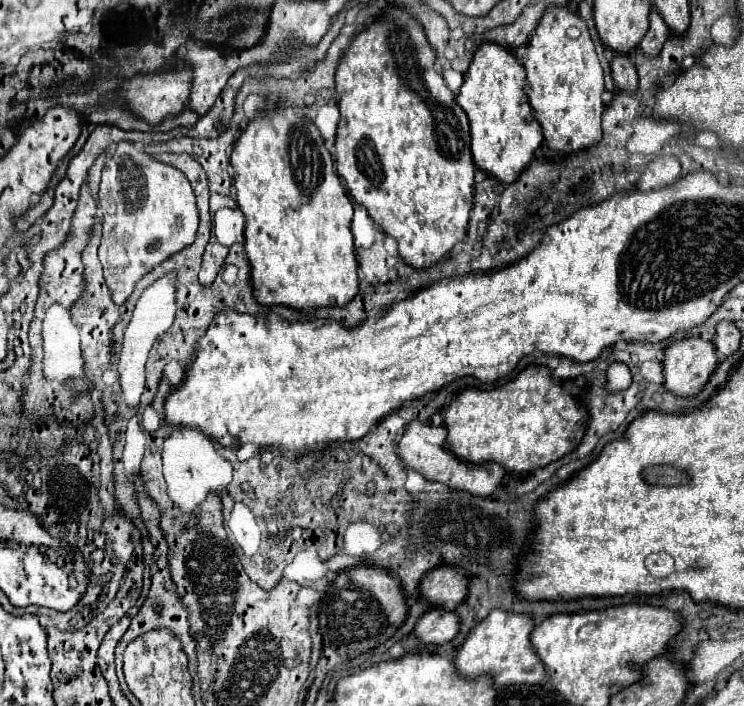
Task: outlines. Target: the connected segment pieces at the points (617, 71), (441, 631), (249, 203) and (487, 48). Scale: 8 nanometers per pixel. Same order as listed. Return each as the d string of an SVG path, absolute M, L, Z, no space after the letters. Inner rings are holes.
M614 54L612 60L612 78L618 90L628 92L628 94L636 94L638 90L638 74L630 62L628 56L624 54Z
M432 608L428 610L416 624L414 636L418 636L426 644L444 644L450 642L460 628L458 614L444 610L444 608Z
M294 108L268 110L242 132L232 158L236 202L246 218L244 250L250 262L250 286L262 306L282 304L296 310L346 306L358 292L358 260L352 238L352 202L334 172L318 128L308 118L298 118Z
M482 44L456 96L458 106L466 112L470 122L472 156L476 166L506 184L520 178L544 140L538 122L528 122L532 108L528 104L528 96L524 94L524 86L524 66L516 60L516 56L512 56L506 48L498 48L498 44Z

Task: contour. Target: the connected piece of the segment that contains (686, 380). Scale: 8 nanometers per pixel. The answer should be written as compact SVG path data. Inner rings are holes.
M700 336L676 340L666 348L662 366L666 390L680 398L694 398L716 372L716 348Z

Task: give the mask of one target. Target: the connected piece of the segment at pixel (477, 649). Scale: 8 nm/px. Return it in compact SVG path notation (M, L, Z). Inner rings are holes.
M494 610L458 648L454 664L462 676L474 678L482 674L492 674L496 686L510 686L510 684L538 684L546 678L544 662L532 648L530 634L534 630L534 620L530 614L514 614Z

